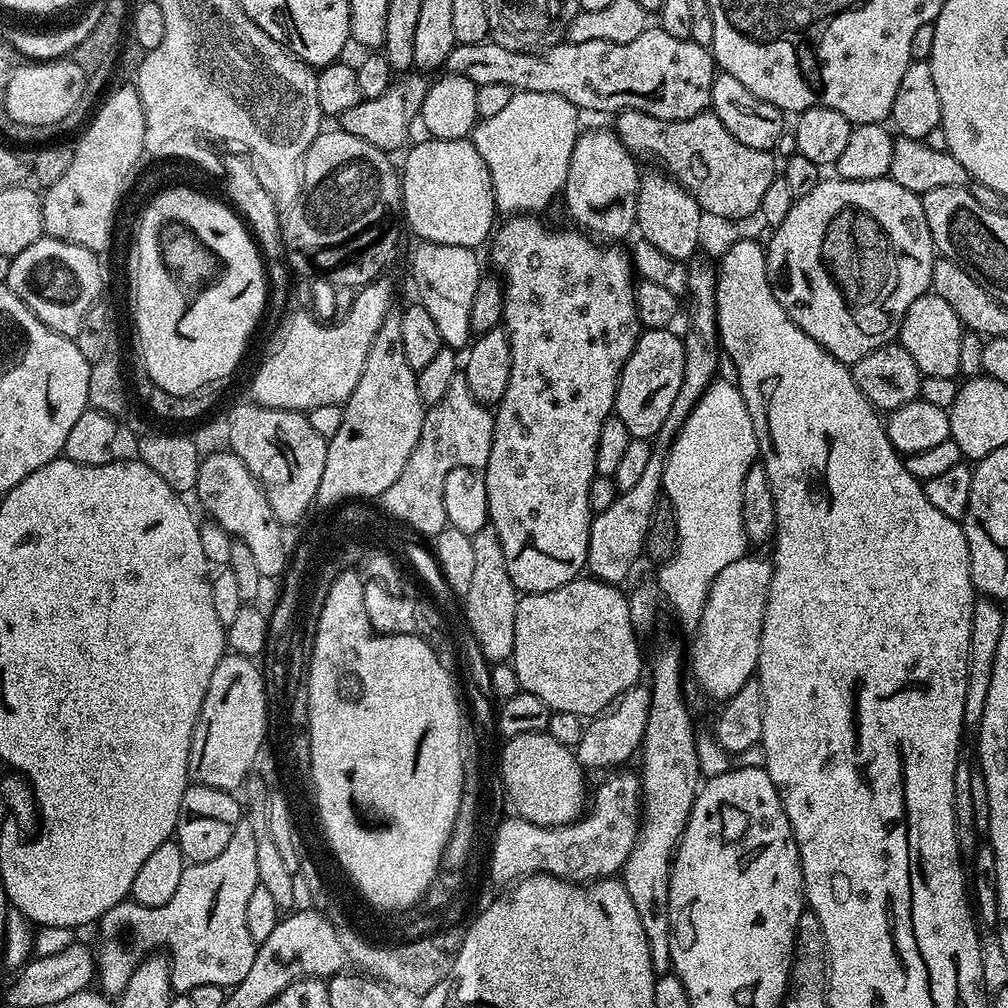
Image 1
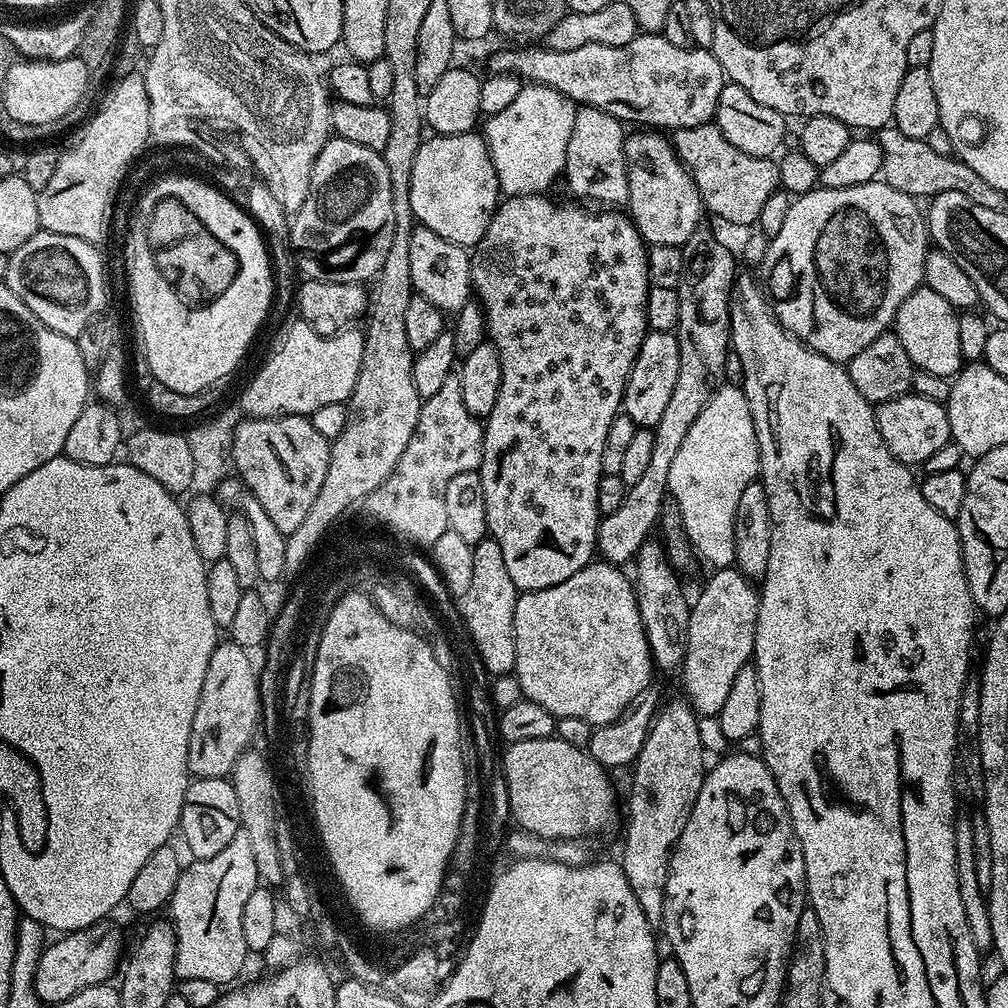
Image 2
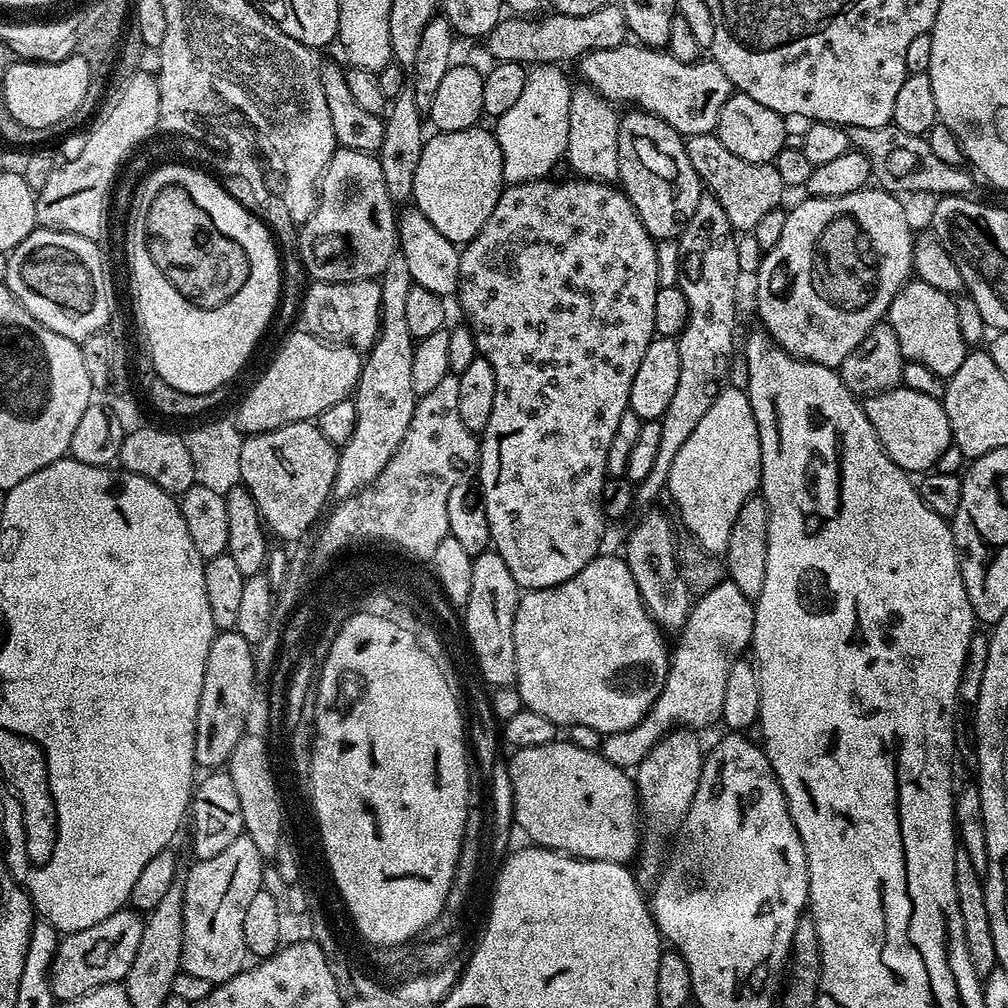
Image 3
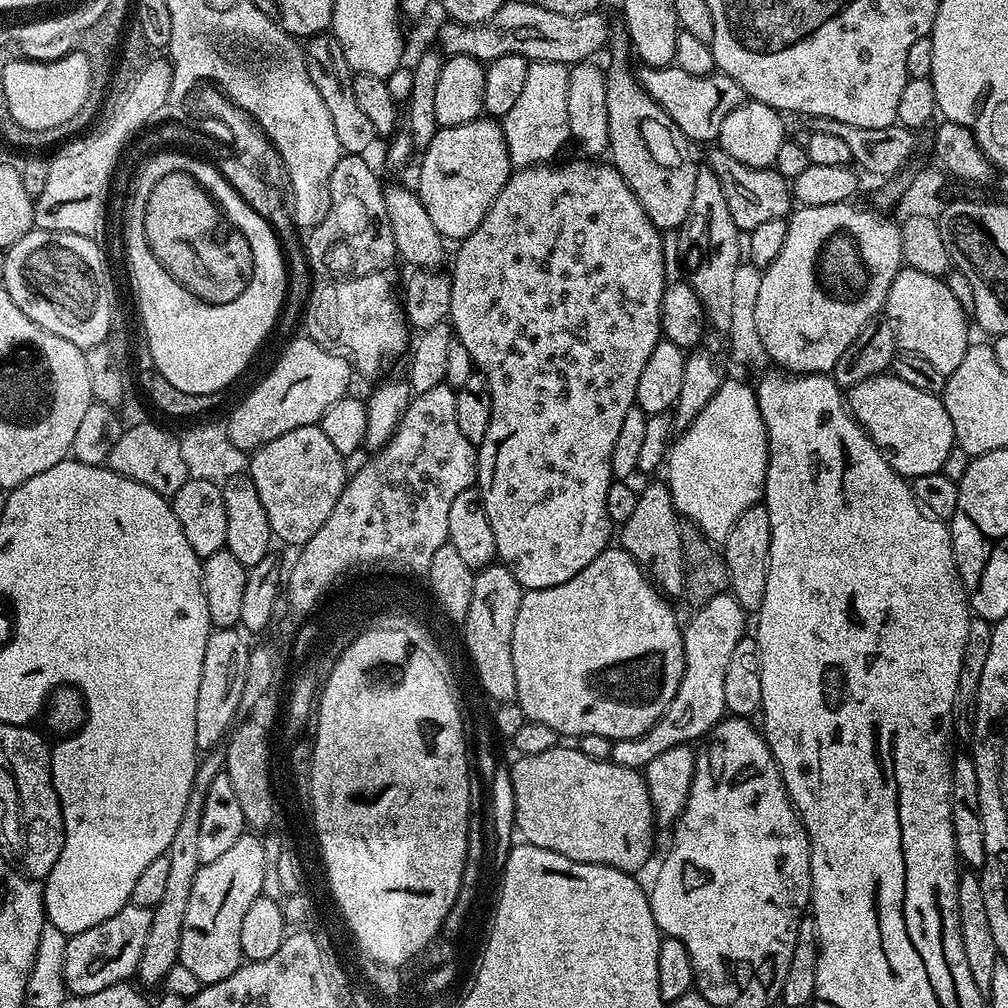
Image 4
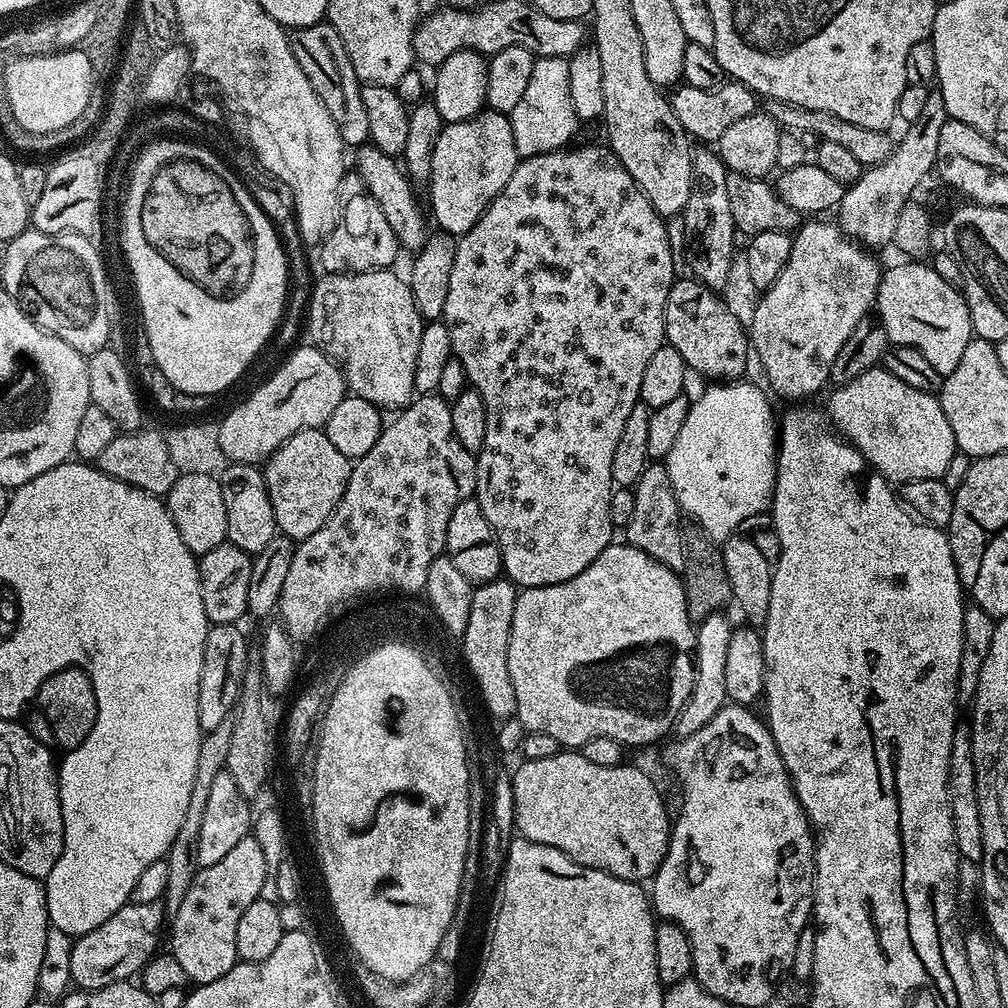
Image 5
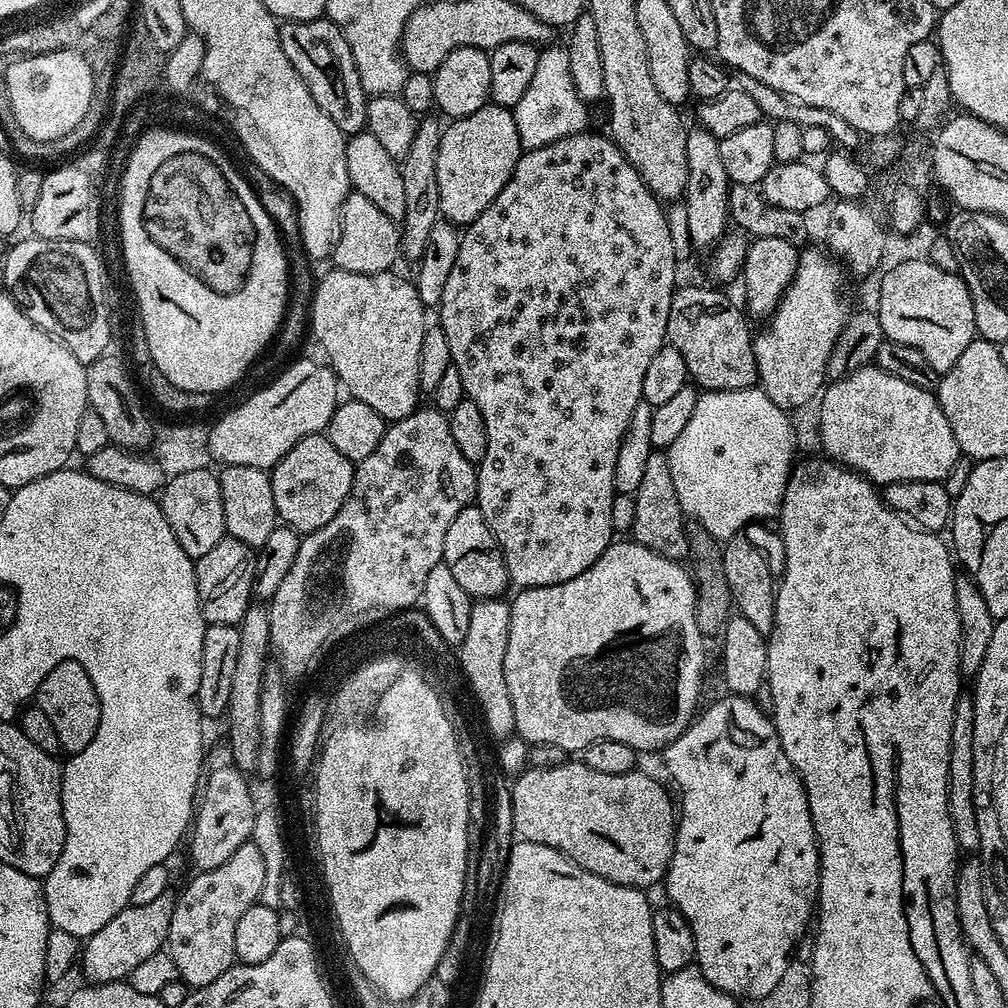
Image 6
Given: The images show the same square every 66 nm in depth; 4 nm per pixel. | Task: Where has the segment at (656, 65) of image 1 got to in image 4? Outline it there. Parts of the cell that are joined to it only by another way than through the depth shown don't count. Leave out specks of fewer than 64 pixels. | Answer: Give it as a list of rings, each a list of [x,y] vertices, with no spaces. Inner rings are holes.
[[[675,66],[664,68],[641,67],[638,72],[640,84],[650,94],[650,98],[674,118],[674,126],[682,130],[682,134],[690,142],[696,140],[715,141],[722,130],[722,122],[746,97],[744,91],[729,76],[713,74],[711,76],[695,76],[686,74],[686,70]]]

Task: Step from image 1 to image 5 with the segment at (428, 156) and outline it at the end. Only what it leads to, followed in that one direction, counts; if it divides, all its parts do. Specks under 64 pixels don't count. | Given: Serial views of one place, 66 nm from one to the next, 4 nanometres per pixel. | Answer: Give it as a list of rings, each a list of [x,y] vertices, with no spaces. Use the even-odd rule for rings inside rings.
[[[481,110],[476,116],[466,118],[462,122],[445,124],[438,134],[438,142],[434,142],[430,178],[426,182],[429,204],[427,207],[430,209],[434,224],[434,219],[436,219],[435,227],[453,238],[466,235],[474,226],[474,222],[478,222],[478,218],[482,218],[485,210],[492,205],[492,199],[503,190],[506,182],[510,182],[510,174],[514,174],[521,159],[514,146],[512,121],[503,112]]]

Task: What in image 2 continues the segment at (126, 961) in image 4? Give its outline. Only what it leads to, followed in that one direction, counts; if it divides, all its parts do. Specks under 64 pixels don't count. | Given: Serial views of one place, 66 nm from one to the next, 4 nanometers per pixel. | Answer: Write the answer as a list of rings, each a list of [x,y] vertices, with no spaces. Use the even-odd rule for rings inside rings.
[[[112,923],[89,924],[77,932],[65,932],[53,944],[51,941],[45,947],[38,964],[38,974],[34,974],[34,990],[41,1005],[51,1006],[54,1002],[66,1002],[66,998],[74,998],[74,994],[95,984],[111,981],[111,976],[117,975],[122,964],[120,947],[124,944],[124,932]]]

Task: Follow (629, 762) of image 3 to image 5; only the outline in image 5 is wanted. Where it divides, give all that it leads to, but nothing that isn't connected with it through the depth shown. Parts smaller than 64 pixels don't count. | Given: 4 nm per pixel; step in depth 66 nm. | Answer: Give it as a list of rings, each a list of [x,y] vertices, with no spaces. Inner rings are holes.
[[[723,611],[710,614],[705,620],[699,621],[696,628],[696,650],[694,663],[696,666],[696,677],[692,683],[690,698],[682,706],[682,710],[676,715],[674,721],[674,732],[677,737],[683,738],[702,730],[714,714],[724,707],[728,700],[726,694],[726,653],[730,647],[730,634],[734,624],[724,617]]]

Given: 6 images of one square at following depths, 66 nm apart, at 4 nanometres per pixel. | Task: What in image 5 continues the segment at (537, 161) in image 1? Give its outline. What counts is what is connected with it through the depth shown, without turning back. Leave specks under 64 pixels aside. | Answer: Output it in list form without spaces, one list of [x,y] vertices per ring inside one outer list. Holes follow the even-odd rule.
[[[541,56],[534,62],[530,83],[526,86],[524,97],[510,113],[510,119],[514,130],[514,146],[521,158],[559,152],[573,143],[572,135],[576,132],[578,121],[574,105],[570,103],[570,74],[565,57]]]

